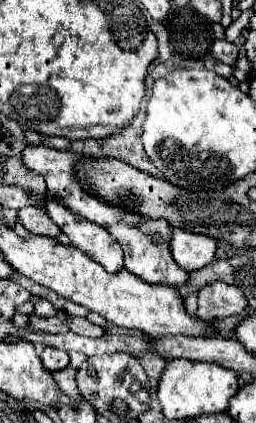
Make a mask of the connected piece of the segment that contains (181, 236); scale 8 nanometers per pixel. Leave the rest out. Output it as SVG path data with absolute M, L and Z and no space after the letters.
M174 229L170 239L170 253L184 271L198 271L214 259L216 241L212 237L186 233L184 229Z

